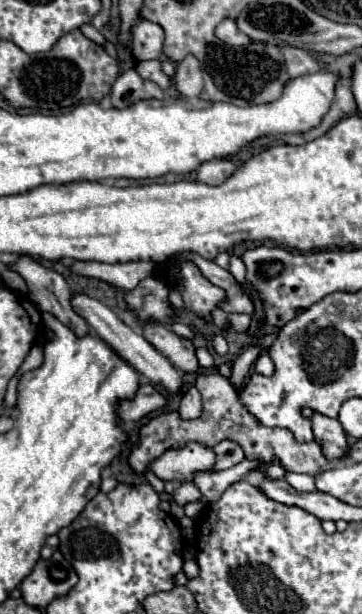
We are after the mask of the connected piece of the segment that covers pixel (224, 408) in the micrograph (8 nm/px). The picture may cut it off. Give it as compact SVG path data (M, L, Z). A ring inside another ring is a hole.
M220 372L200 374L196 378L195 387L201 394L202 414L194 420L184 420L180 416L180 412L172 410L172 412L162 412L162 414L154 416L152 420L148 420L148 424L144 424L140 428L138 442L134 444L130 458L128 458L134 472L146 470L146 462L150 462L154 456L162 454L162 450L166 450L170 446L184 446L190 440L204 442L206 446L216 446L224 438L238 442L244 448L244 454L248 460L278 458L282 462L282 466L286 466L288 472L304 472L304 474L314 476L314 474L318 474L318 470L322 470L330 464L318 442L302 444L302 442L296 442L294 436L290 434L290 430L286 430L286 428L258 426L258 422L254 422L254 418L250 418L250 412L238 402L238 390ZM164 436L166 436L166 446L164 446Z

